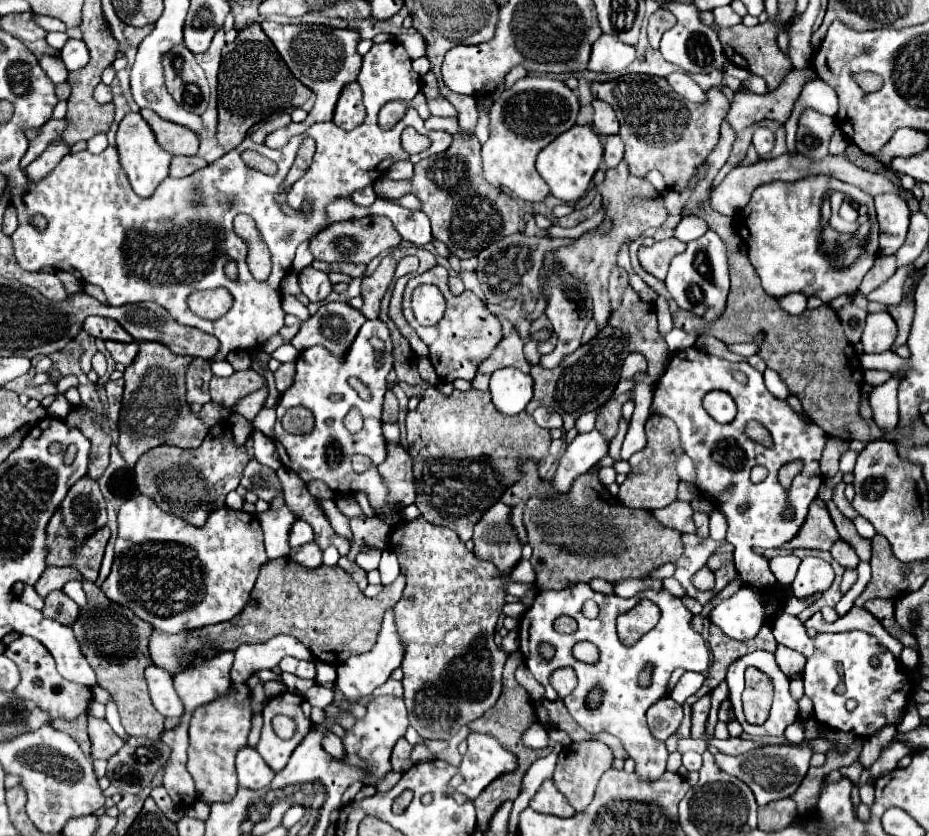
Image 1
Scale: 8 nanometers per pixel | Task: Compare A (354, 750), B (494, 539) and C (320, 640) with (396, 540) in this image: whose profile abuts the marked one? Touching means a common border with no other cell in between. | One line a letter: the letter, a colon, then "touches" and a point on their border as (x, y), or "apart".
A: touches (406, 710)
B: touches (495, 564)
C: touches (402, 590)

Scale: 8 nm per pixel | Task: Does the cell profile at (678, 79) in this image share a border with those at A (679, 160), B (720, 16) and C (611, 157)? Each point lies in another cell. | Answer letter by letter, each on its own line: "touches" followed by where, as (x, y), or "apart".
A: touches (684, 96)
B: apart
C: apart

